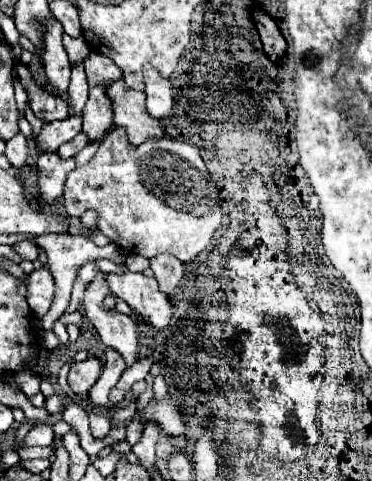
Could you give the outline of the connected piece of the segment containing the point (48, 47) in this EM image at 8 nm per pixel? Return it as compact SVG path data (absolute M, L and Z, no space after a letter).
M54 16L48 18L48 26L44 26L42 64L44 64L50 84L58 92L64 94L68 90L68 82L70 82L70 64L68 64L66 50L62 46L62 34L64 34L62 24Z

